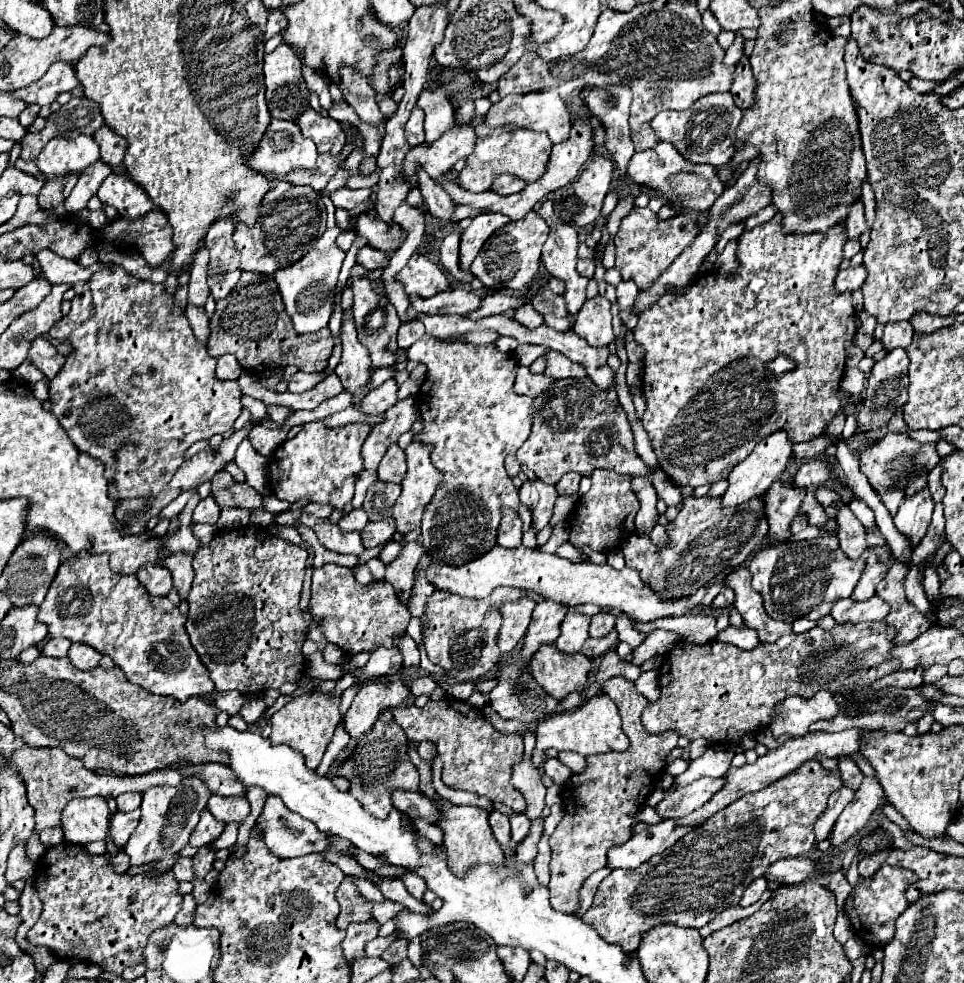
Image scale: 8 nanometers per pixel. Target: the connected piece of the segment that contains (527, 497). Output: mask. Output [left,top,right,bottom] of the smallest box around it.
[519,480,557,530]

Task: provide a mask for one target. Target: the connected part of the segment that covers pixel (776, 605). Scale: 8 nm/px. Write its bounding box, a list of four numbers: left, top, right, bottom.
[749,538,889,622]

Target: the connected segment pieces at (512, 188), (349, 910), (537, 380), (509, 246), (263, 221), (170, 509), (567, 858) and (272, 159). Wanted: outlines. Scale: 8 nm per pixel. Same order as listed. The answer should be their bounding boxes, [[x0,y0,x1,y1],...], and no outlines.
[[493,174,527,196],[337,876,373,930],[515,366,553,398],[471,210,549,292],[233,186,325,276],[159,488,197,518],[549,676,679,914],[249,118,317,174]]

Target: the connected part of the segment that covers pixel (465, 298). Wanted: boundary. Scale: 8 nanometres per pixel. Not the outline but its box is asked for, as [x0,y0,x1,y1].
[407,288,481,320]

